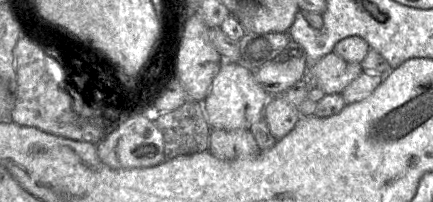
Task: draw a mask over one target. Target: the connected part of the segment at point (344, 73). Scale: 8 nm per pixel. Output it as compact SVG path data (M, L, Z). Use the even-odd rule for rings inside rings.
M331 52L308 68L305 79L313 79L328 94L342 91L364 72L361 63L350 62Z

